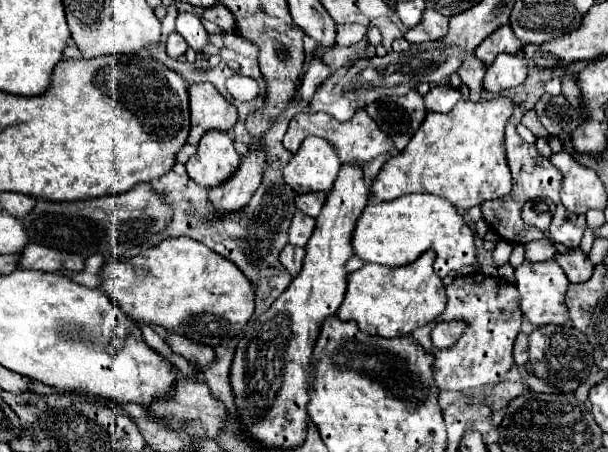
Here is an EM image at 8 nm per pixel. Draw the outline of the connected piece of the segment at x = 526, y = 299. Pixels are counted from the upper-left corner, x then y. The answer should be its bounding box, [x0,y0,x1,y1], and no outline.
[515,260,569,326]

